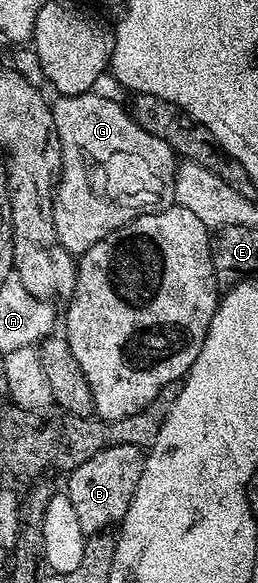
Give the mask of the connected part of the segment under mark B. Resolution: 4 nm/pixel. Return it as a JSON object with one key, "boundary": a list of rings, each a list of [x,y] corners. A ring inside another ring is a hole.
{"boundary":[[[115,445],[95,453],[95,457],[87,457],[83,465],[68,472],[67,494],[75,505],[75,514],[79,517],[79,525],[85,536],[102,534],[112,523],[113,526],[120,524],[131,505],[131,497],[135,497],[145,457],[146,452],[135,445]]]}

